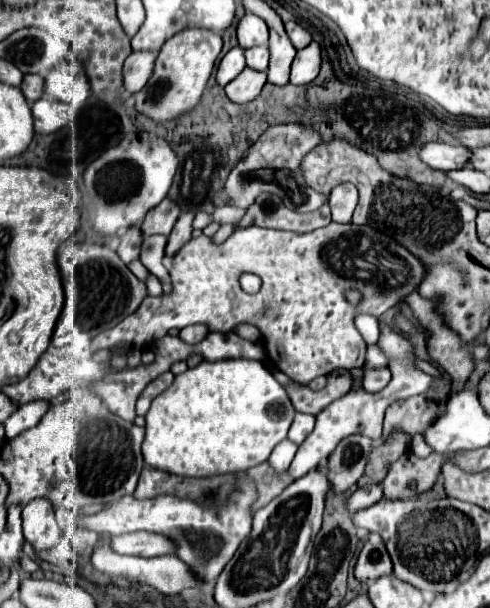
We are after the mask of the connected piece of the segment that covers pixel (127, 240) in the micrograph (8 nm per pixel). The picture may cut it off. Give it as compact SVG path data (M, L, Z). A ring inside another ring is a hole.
M130 227L120 235L120 245L118 245L118 257L124 263L132 263L140 259L140 247L142 247L142 233L140 227Z

